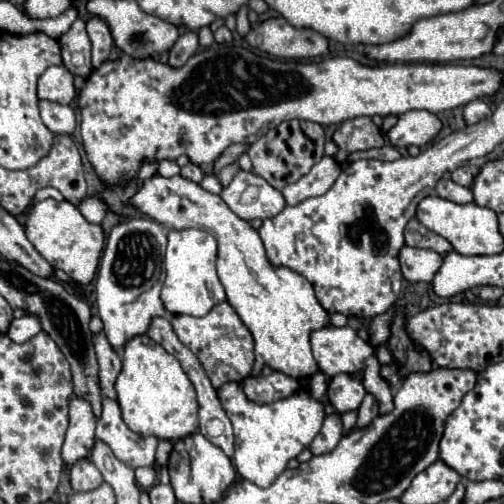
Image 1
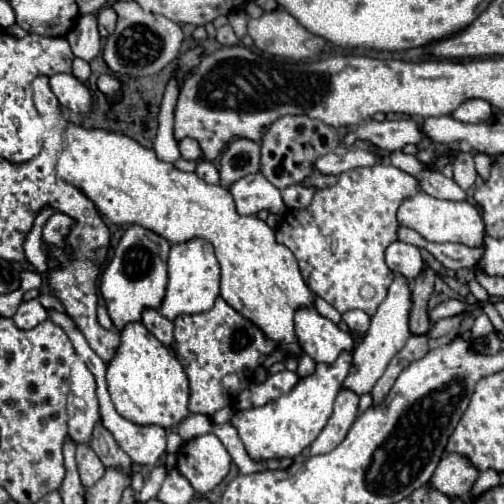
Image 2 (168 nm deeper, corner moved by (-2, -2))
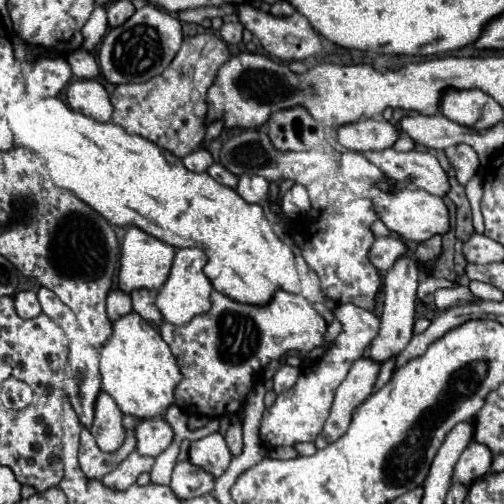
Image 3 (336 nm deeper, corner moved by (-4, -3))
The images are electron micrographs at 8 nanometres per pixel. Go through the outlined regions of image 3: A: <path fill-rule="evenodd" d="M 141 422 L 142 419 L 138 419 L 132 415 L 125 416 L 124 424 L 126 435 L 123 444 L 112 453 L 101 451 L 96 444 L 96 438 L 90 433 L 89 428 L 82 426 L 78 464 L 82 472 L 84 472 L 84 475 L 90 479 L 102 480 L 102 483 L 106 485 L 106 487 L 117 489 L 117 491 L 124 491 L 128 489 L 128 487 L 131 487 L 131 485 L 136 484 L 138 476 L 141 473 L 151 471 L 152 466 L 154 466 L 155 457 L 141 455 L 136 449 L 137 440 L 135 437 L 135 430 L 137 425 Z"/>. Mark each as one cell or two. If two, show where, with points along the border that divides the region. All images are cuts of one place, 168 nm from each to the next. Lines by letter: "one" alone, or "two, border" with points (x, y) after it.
A: two, border (135, 448), (118, 464), (102, 479)

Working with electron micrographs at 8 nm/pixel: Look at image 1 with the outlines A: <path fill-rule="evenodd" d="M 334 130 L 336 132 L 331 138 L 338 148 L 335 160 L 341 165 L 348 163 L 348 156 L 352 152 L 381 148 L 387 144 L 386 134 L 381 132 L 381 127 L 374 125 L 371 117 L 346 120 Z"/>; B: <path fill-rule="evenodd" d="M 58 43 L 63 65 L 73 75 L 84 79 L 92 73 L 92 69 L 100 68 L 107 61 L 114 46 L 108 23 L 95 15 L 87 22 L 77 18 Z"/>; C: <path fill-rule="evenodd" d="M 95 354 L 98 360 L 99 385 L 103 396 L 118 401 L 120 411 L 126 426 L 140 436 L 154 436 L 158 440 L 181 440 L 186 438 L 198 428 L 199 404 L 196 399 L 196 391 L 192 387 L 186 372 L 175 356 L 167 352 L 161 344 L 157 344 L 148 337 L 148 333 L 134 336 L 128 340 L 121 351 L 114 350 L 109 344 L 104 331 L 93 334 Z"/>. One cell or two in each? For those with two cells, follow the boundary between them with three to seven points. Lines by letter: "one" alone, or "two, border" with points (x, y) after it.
A: one
B: two, border (86, 22), (85, 28), (90, 43), (90, 62), (93, 68)
C: two, border (121, 351), (121, 367), (113, 384), (115, 398)

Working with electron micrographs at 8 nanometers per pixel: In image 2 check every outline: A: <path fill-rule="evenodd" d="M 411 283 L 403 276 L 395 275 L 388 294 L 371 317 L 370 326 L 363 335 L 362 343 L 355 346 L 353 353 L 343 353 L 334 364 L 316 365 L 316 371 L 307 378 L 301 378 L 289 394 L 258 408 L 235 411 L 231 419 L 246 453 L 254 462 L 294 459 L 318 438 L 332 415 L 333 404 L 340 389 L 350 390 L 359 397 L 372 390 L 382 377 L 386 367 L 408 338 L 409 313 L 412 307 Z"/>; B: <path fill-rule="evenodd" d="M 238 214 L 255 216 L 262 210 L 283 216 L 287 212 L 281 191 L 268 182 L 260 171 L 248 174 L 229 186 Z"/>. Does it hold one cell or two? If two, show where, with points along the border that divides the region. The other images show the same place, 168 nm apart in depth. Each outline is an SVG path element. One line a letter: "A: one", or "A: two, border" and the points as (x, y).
A: two, border (352, 354), (352, 359), (341, 383), (341, 388)
B: one

